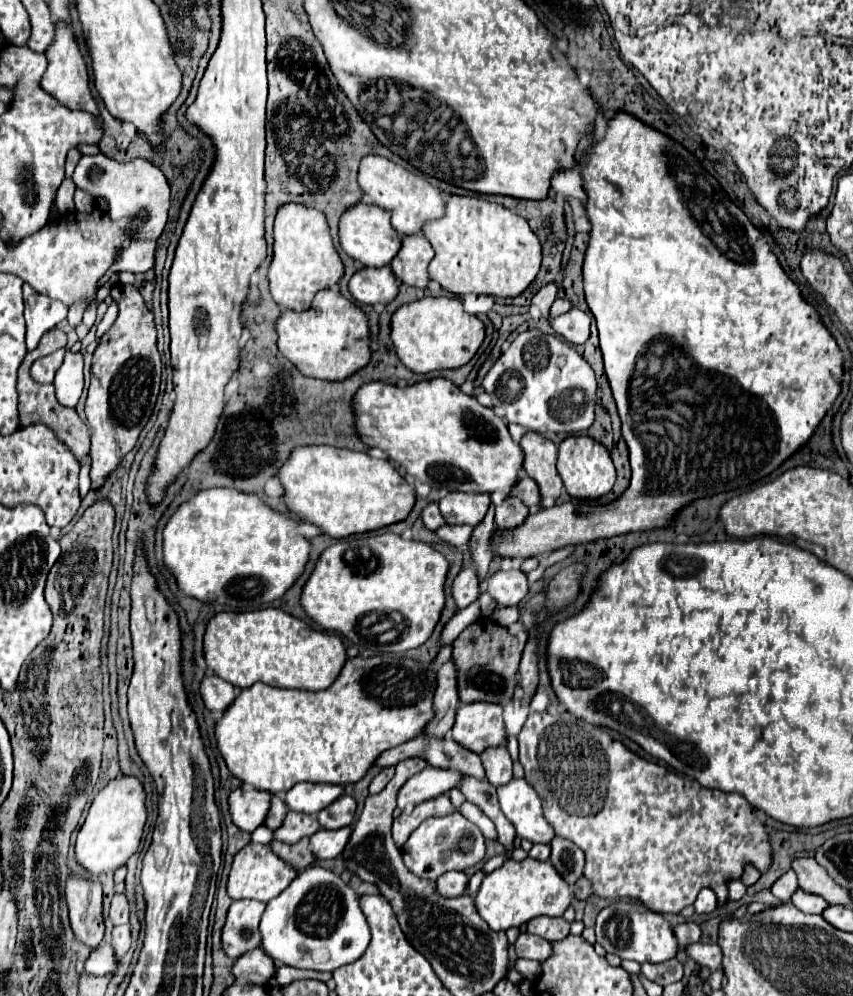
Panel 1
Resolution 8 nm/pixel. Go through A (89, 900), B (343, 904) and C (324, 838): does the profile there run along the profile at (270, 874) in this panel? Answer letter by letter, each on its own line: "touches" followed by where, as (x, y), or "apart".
A: apart
B: touches (284, 889)
C: apart

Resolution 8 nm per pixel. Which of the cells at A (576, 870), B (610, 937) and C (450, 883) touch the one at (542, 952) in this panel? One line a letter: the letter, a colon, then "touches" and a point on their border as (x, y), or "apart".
A: apart
B: apart
C: apart

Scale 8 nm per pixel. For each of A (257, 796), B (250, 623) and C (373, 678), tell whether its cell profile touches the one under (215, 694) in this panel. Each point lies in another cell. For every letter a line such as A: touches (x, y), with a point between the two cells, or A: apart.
A: apart
B: touches (224, 679)
C: touches (232, 701)

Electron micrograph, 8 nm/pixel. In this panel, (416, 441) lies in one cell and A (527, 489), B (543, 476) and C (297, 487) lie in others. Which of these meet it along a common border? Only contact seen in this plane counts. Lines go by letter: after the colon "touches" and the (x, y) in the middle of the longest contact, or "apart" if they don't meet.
A: touches (513, 484)
B: touches (523, 454)
C: touches (399, 470)

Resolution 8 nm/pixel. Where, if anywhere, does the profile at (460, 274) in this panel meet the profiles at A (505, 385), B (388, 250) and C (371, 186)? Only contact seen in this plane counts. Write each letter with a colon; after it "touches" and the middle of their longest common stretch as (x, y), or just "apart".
A: apart
B: apart
C: touches (436, 217)

